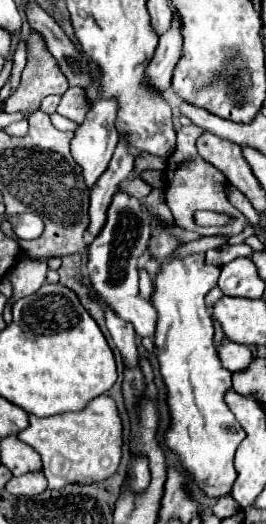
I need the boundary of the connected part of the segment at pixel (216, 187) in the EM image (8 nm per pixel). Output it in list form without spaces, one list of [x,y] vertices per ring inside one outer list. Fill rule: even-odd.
[[[188,125],[188,127],[180,127],[176,133],[178,133],[176,135],[176,149],[170,157],[186,157],[182,161],[168,161],[168,167],[166,167],[166,203],[168,203],[168,207],[174,215],[176,225],[180,225],[182,229],[194,231],[198,235],[238,235],[238,233],[242,233],[244,227],[248,225],[248,219],[236,207],[232,207],[232,203],[228,201],[224,173],[220,173],[214,165],[210,165],[210,163],[206,163],[204,159],[198,157],[196,139],[204,133],[204,129],[200,129],[198,125]],[[198,209],[230,213],[234,217],[234,221],[230,223],[228,229],[198,227],[192,219],[194,211],[198,211]]]

